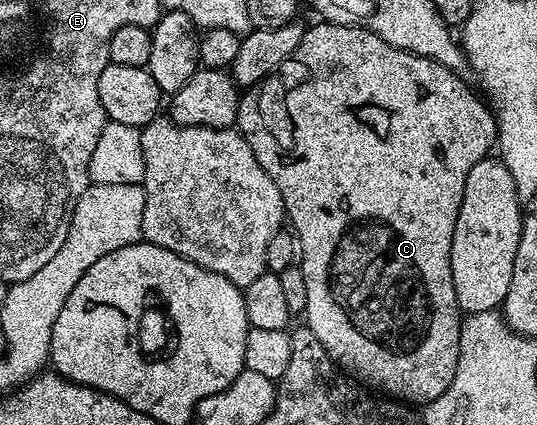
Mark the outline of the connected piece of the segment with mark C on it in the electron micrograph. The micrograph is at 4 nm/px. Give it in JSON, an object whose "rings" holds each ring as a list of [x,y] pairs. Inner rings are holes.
{"rings":[[[318,21],[315,27],[307,26],[300,45],[296,45],[296,49],[273,75],[263,79],[257,87],[249,88],[238,100],[237,130],[248,141],[264,173],[268,173],[276,189],[280,189],[285,218],[291,223],[289,226],[296,236],[304,285],[308,289],[305,326],[316,333],[320,345],[324,345],[343,372],[349,373],[359,384],[407,405],[425,405],[436,401],[436,397],[440,397],[440,393],[452,385],[452,377],[456,377],[464,312],[458,308],[456,289],[452,285],[452,233],[456,229],[456,217],[464,197],[468,173],[472,173],[472,165],[491,154],[498,137],[495,112],[470,92],[469,85],[462,78],[459,72],[449,71],[425,55],[414,55],[393,47],[363,27]]]}

